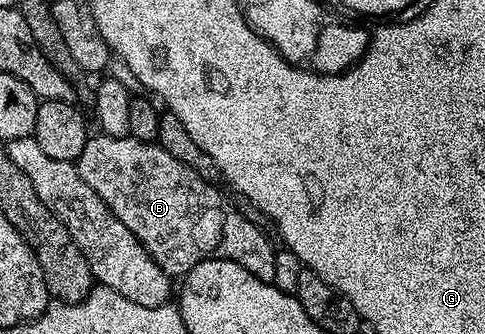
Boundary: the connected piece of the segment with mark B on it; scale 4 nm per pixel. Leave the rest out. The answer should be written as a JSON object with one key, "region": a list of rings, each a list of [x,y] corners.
{"region":[[[90,135],[83,146],[83,154],[75,161],[79,174],[99,198],[117,215],[119,222],[135,234],[135,238],[148,250],[152,258],[170,278],[190,272],[204,260],[234,260],[255,278],[272,282],[275,278],[277,252],[273,244],[217,189],[216,183],[205,180],[191,166],[171,158],[160,144],[139,141],[131,135]]]}

